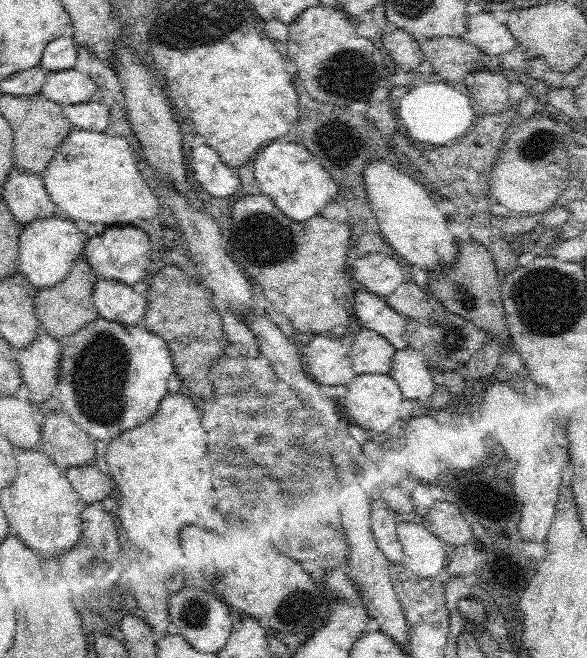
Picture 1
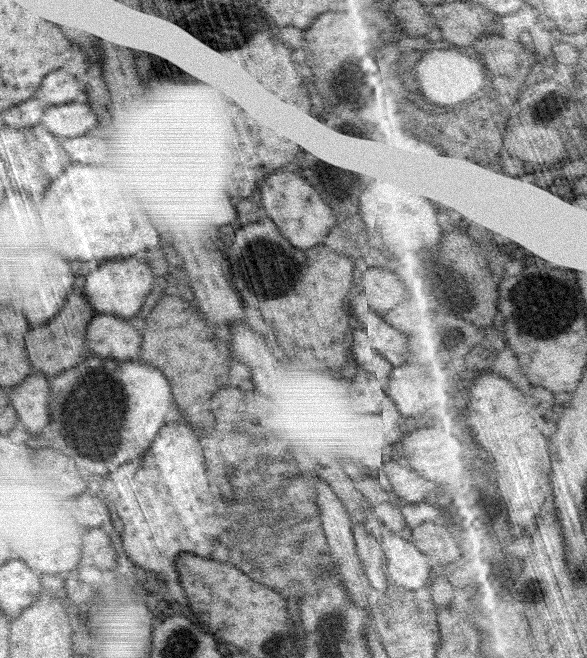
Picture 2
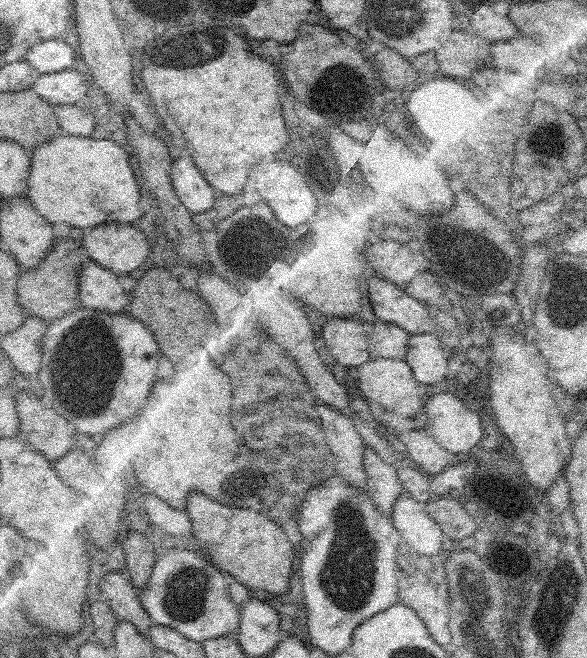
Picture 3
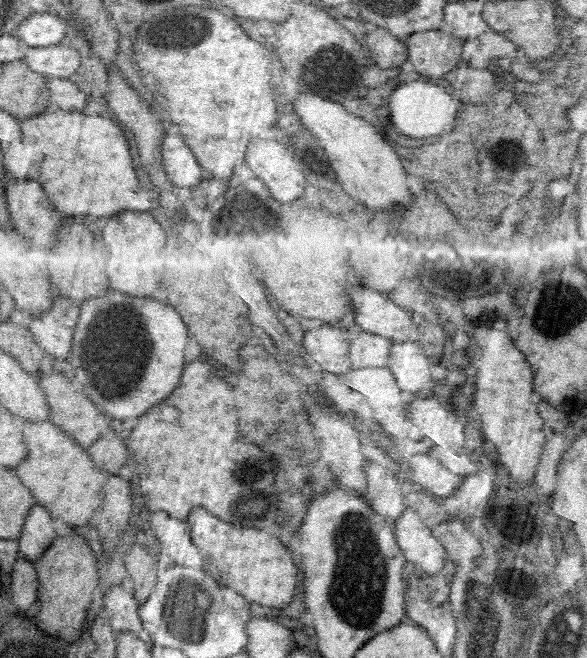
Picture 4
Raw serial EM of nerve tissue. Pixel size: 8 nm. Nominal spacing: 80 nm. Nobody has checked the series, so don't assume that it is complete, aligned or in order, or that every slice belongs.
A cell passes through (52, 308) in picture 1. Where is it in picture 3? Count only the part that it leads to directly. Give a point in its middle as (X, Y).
(51, 291)

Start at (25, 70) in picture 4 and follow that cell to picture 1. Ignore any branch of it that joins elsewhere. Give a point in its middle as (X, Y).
(40, 127)

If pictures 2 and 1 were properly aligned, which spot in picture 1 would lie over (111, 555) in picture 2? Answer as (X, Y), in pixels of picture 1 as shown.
(109, 524)

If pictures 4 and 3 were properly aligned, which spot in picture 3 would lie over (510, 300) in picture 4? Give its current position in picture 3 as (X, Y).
(525, 293)

